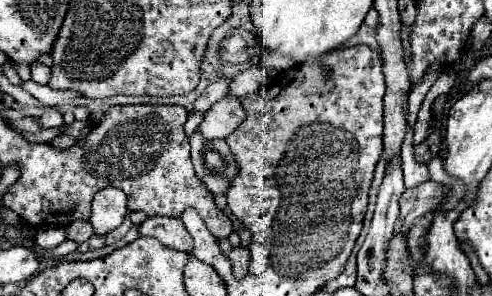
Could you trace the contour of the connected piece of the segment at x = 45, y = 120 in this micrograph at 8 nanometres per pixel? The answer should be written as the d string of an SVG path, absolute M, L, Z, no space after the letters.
M50 110L50 112L44 112L40 116L40 126L42 128L60 128L62 126L62 114L58 110Z

